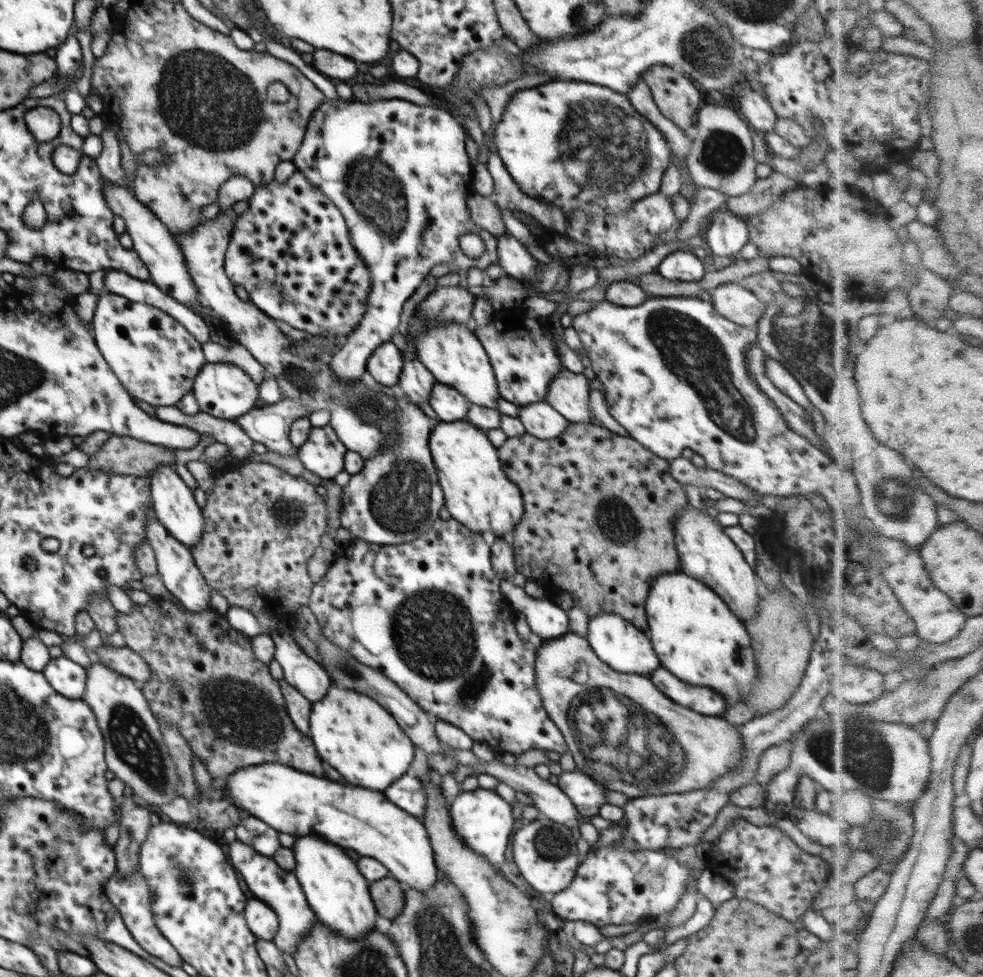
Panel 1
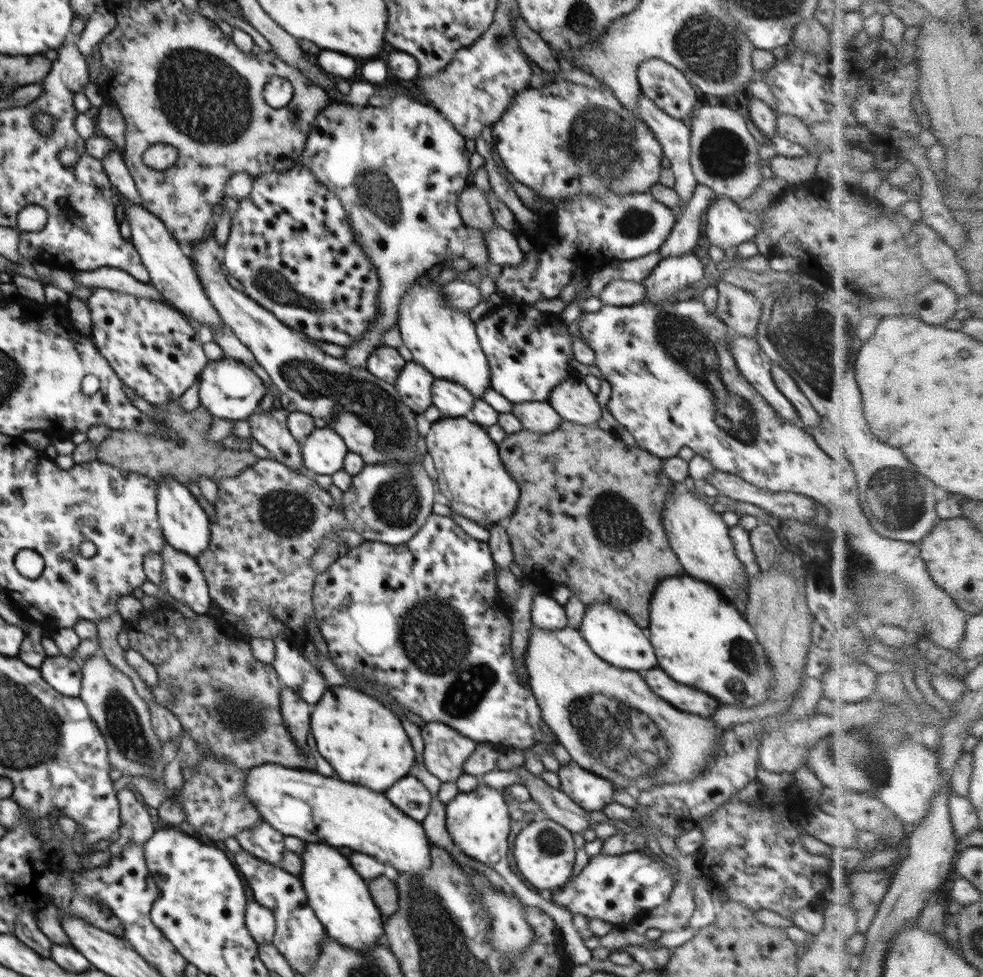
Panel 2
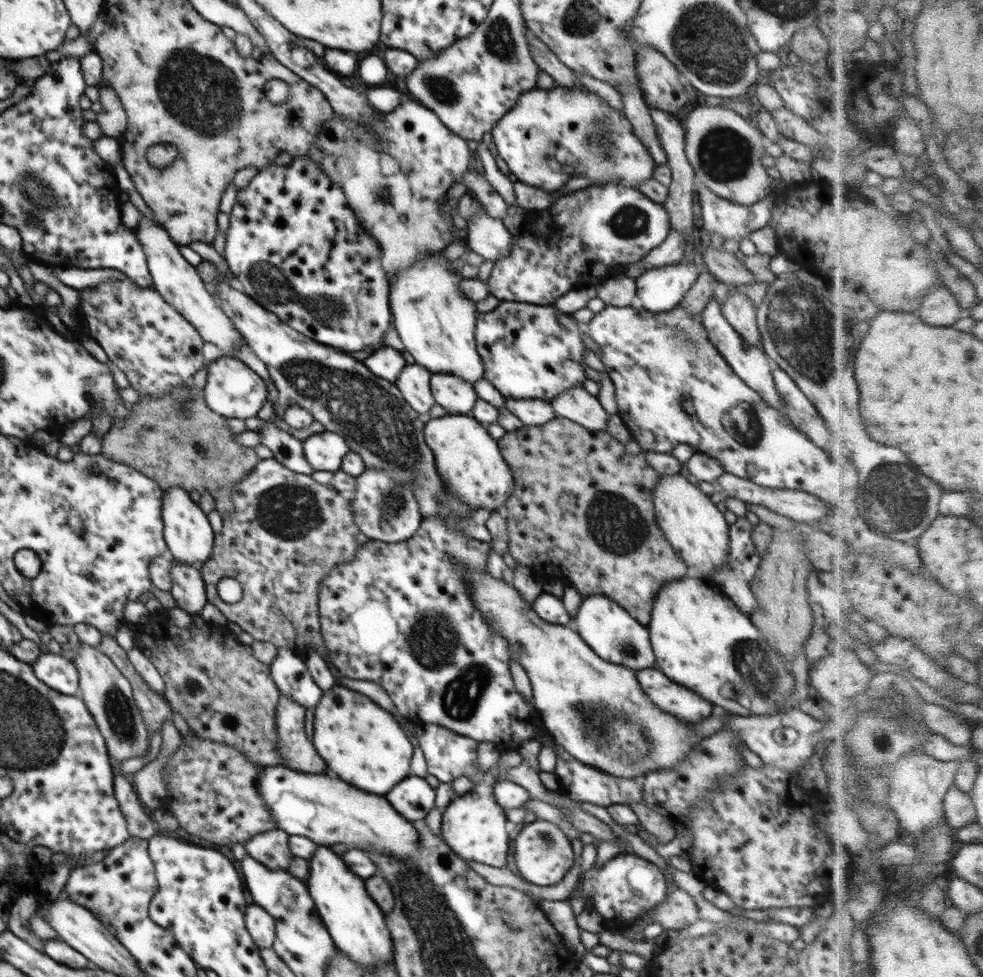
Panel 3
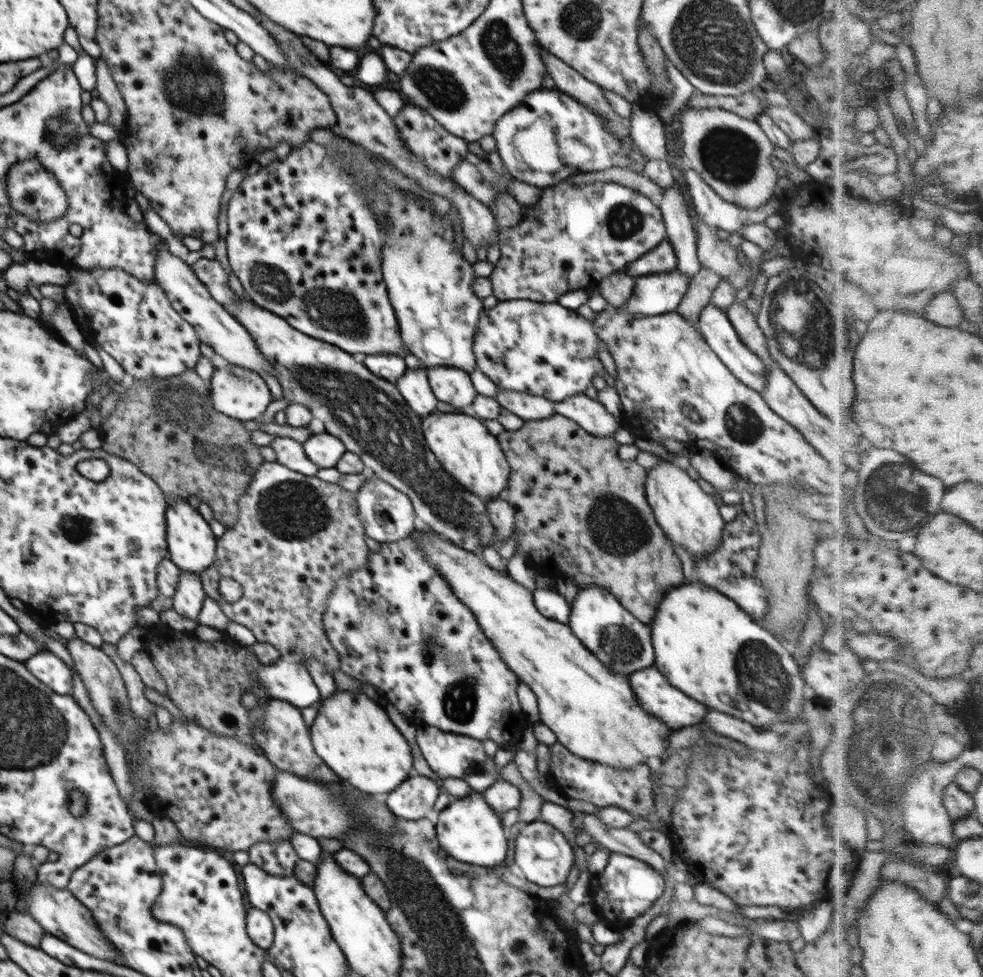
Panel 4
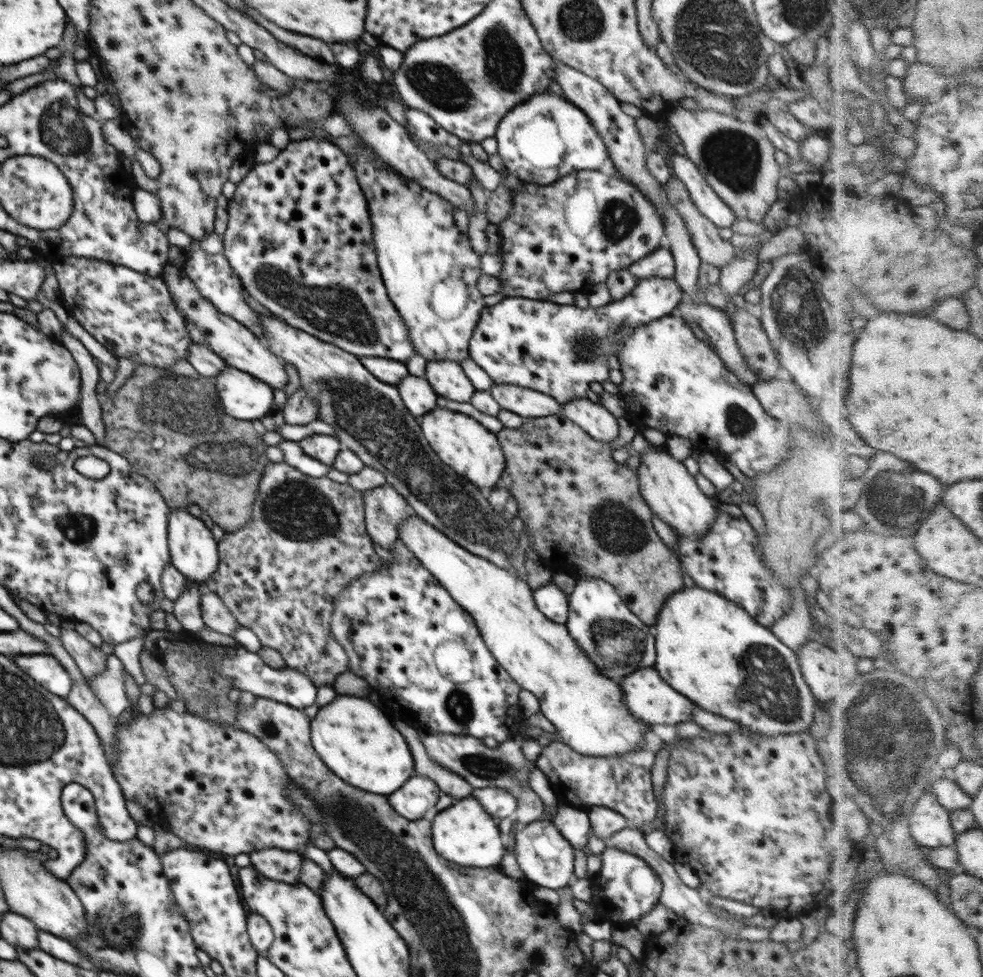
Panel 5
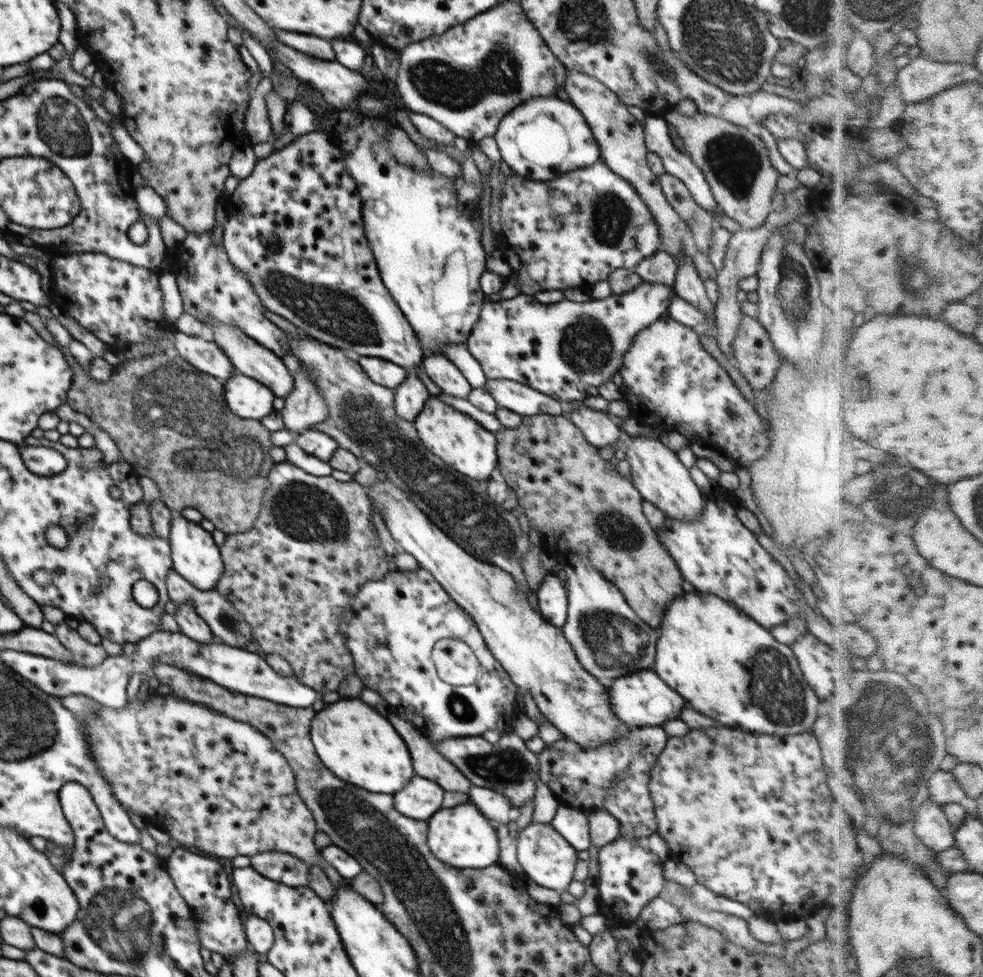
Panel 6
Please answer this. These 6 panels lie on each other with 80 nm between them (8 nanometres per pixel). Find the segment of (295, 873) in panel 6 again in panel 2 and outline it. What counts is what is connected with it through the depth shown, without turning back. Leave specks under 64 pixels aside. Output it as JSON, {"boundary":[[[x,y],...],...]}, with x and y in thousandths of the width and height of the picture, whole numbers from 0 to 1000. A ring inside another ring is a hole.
{"boundary":[[[262,840],[256,847],[245,850],[240,856],[247,870],[278,885],[285,884],[290,872],[289,854],[271,840]]]}

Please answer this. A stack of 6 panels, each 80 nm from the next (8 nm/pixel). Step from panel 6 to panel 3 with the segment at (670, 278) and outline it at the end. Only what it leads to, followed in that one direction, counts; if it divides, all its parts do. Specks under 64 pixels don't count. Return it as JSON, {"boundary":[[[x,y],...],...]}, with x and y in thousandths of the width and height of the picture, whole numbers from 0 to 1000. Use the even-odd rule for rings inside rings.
{"boundary":[[[684,234],[673,250],[664,254],[649,269],[641,270],[637,281],[647,286],[657,276],[673,274],[673,272],[686,272],[686,270],[695,267],[696,263],[698,263],[698,244],[692,237],[686,237],[686,234]]]}

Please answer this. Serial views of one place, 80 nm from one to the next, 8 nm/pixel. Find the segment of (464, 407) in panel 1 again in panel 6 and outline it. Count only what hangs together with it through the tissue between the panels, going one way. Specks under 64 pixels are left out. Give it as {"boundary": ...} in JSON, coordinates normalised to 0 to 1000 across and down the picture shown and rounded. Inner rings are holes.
{"boundary":[[[446,362],[431,364],[429,378],[449,401],[474,408],[480,395],[472,387],[470,381],[456,367],[452,363]]]}

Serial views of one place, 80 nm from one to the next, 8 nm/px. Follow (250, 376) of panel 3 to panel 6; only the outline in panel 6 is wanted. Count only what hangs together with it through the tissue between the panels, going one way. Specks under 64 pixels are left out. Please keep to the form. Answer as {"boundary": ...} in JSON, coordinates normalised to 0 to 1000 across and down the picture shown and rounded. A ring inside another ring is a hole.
{"boundary":[[[241,381],[238,385],[234,385],[232,389],[226,390],[227,392],[227,404],[231,411],[231,417],[244,428],[263,430],[268,426],[273,426],[275,422],[279,421],[277,417],[277,410],[280,407],[280,403],[270,393],[257,389],[252,385],[248,385]]]}

